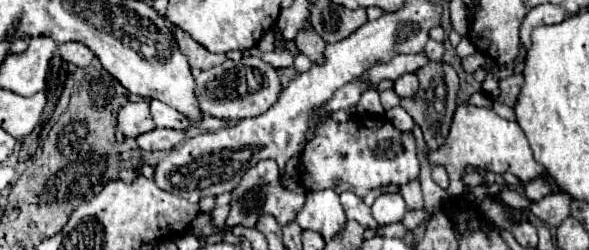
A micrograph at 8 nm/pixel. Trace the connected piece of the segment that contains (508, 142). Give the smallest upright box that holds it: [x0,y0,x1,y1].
[428,105,562,195]

